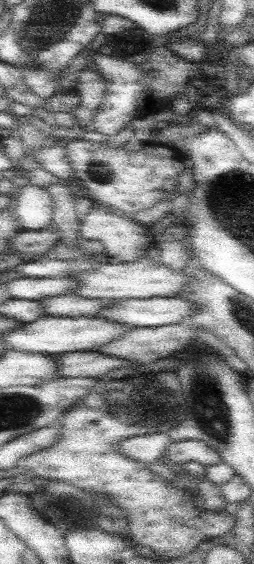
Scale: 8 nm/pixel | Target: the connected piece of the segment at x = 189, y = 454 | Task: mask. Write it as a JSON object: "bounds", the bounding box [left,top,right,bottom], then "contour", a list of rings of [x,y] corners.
{"bounds":[162,440,221,467],"contour":[[[188,440],[168,446],[162,461],[169,467],[186,462],[200,462],[203,466],[212,466],[221,462],[221,455],[205,441]]]}

